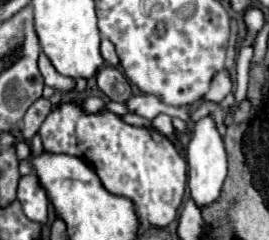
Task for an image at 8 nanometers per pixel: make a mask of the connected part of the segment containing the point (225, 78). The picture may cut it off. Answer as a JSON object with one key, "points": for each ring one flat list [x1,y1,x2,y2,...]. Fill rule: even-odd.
{"points":[[221,69,219,73,215,73,209,91,205,93,205,101,217,101,221,103,233,89,233,81,231,81,231,73,227,69]]}

